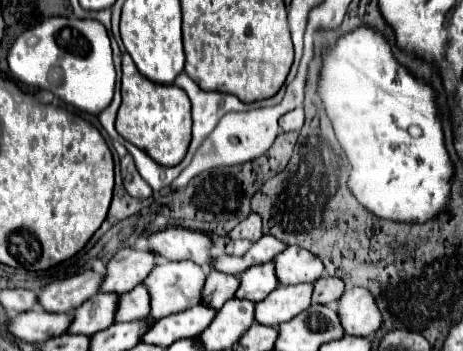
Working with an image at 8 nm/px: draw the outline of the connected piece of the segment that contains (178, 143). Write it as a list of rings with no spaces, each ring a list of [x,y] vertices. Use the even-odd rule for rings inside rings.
[[[123,54],[121,96],[123,96],[123,102],[119,106],[117,122],[115,122],[117,132],[127,142],[131,142],[137,148],[141,148],[143,152],[147,152],[157,164],[177,166],[185,158],[185,152],[187,152],[189,142],[191,142],[191,102],[189,102],[187,94],[179,86],[175,86],[175,84],[155,84],[155,82],[143,78],[143,74],[139,74],[139,70],[135,70],[135,64],[131,62],[131,56]]]

